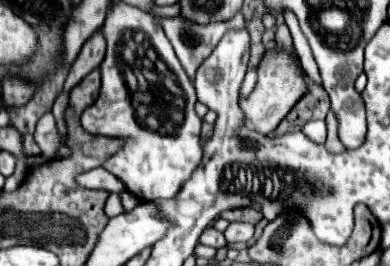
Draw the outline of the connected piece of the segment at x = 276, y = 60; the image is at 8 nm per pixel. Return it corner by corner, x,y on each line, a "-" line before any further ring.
286,24
278,26
276,44
278,48
268,50
258,66
258,82
254,90
246,98
240,98
240,108
246,114
246,126
260,134
272,134
276,126
286,118
286,114
308,94
308,84
304,80
302,68
292,56
294,46
292,46
292,36

